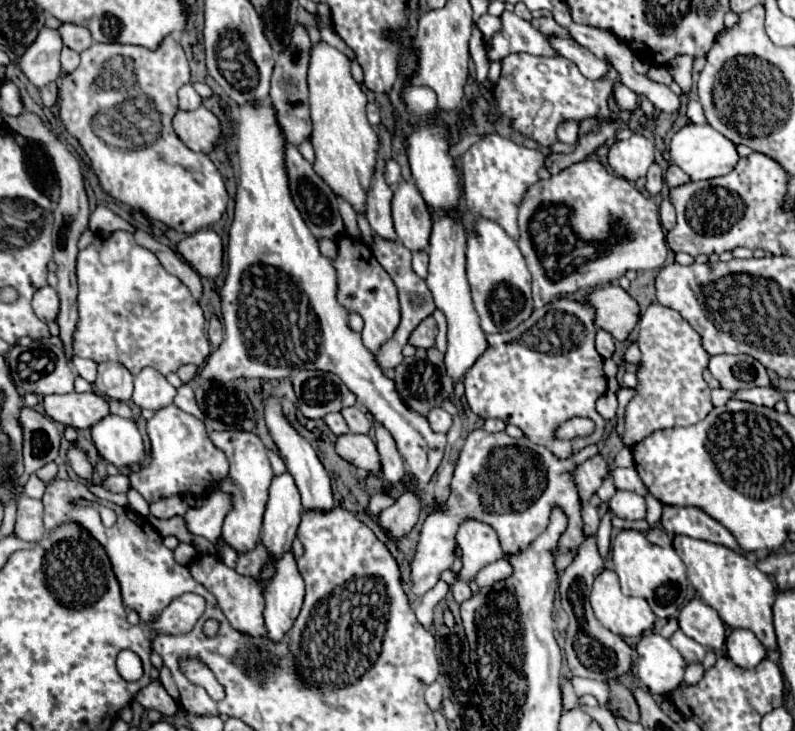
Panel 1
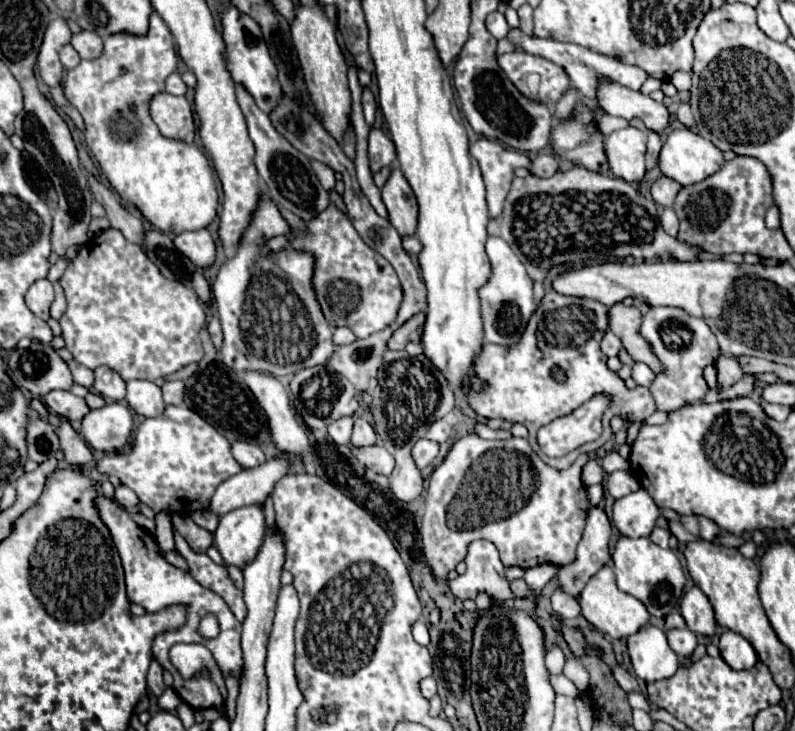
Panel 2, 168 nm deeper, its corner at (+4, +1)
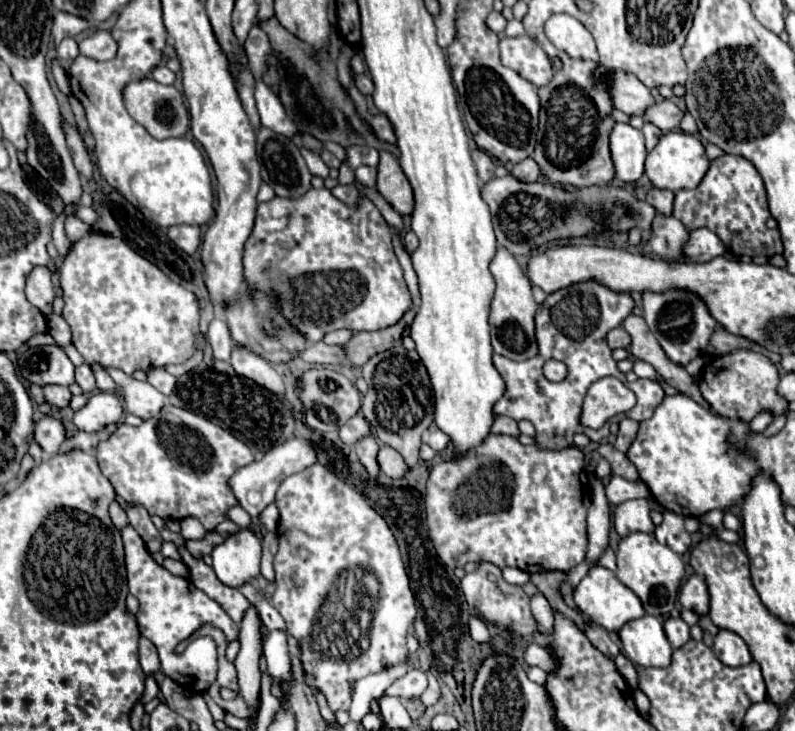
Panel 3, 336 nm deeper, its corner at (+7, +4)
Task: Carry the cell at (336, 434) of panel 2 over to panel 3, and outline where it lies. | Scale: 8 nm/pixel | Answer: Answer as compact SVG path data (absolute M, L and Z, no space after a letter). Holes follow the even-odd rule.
M357 413L353 419L349 419L341 429L339 429L339 437L343 443L347 445L353 445L357 443L363 435L369 433L369 423L365 421L363 413Z

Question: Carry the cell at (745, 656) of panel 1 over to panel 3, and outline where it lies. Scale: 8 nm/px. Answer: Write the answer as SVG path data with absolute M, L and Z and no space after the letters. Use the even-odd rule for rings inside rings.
M721 629L717 633L713 653L719 657L721 663L725 663L729 667L741 667L751 661L751 653L749 653L745 641L737 633L725 631L725 629Z

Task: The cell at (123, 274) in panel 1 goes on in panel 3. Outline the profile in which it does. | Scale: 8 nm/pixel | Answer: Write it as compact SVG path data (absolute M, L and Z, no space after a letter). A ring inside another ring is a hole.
M91 231L73 243L61 265L59 283L65 301L63 317L71 327L73 345L89 365L115 367L133 375L137 369L185 363L197 351L197 297L173 283L123 239Z

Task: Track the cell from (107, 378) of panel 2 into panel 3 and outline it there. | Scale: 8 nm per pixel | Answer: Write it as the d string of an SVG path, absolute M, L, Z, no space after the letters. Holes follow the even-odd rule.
M105 369L95 371L95 379L97 379L97 387L101 391L115 391L115 381L109 377L109 373Z

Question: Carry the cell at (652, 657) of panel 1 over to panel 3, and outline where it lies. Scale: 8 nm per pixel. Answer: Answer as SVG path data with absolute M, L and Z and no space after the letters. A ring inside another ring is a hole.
M653 615L633 619L619 631L623 653L635 667L669 667L671 645L665 637L663 625Z

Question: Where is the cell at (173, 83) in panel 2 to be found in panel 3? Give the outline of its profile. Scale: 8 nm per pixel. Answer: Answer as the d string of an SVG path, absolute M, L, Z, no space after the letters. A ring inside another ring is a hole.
M159 65L159 67L153 69L153 79L159 81L159 83L163 83L163 85L173 85L175 73L167 65Z

